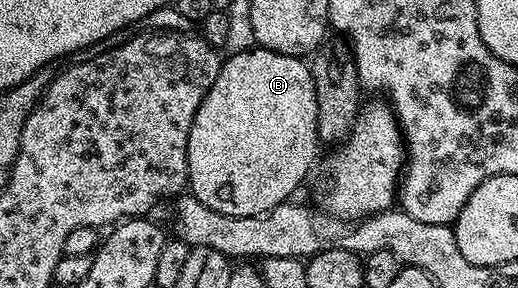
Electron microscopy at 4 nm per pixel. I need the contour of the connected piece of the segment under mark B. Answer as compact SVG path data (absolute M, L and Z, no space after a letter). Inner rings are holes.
M246 48L244 52L231 52L230 55L220 63L219 73L209 86L209 94L201 102L197 114L193 118L193 126L189 130L189 146L187 147L187 182L190 195L196 196L209 210L217 210L221 214L230 216L248 216L249 214L265 214L265 210L273 210L273 206L285 204L290 201L292 194L298 188L304 187L303 179L315 160L315 151L321 148L319 138L319 119L317 118L317 94L313 86L311 70L306 59L298 56L286 56L277 54L268 48Z

